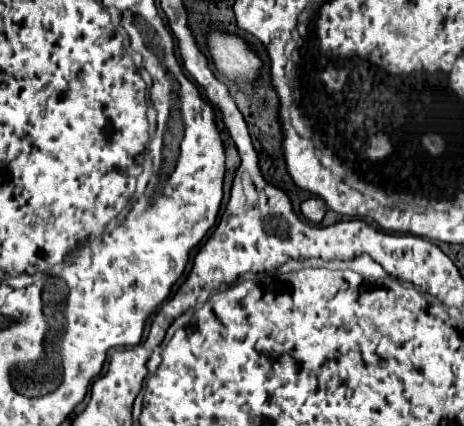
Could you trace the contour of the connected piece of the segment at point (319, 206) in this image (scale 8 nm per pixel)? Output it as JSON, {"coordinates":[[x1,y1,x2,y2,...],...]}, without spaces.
{"coordinates":[[308,198,302,202,302,214,306,220,320,224,326,214,326,202,322,198]]}

